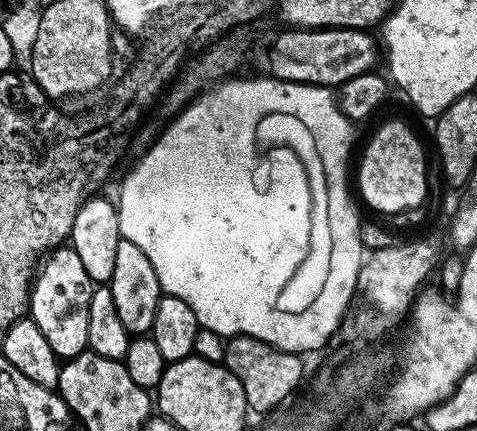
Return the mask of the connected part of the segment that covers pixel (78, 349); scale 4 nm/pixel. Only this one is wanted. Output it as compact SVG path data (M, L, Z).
M69 246L54 249L39 266L29 290L29 314L56 356L71 359L88 349L89 305L94 283L82 259Z

